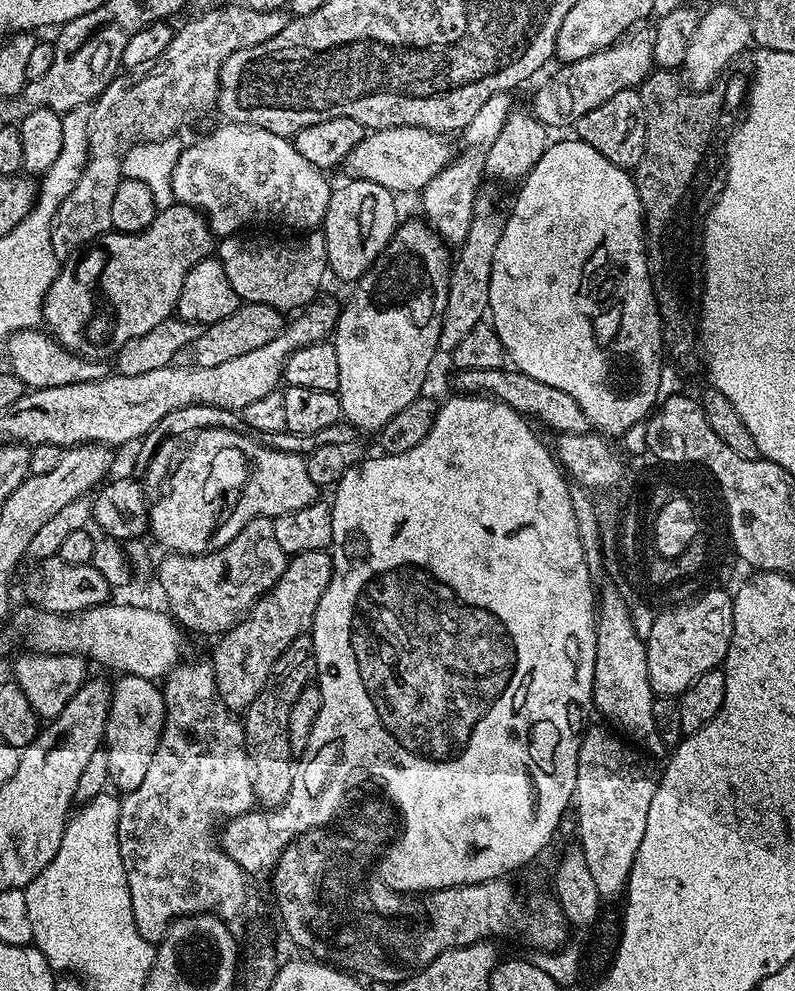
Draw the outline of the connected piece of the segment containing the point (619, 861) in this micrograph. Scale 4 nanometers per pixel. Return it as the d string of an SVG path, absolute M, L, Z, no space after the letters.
M607 727L591 728L581 735L578 750L574 797L576 824L580 827L578 847L585 854L587 869L598 886L601 898L619 897L628 887L628 875L634 866L638 846L642 846L642 834L646 834L648 829L646 814L650 814L658 776L655 771L652 773L651 766L647 764L649 761L619 735L613 734Z

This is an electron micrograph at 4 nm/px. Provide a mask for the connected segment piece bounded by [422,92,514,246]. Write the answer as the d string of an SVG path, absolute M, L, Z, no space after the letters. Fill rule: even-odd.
M507 92L494 94L479 109L474 118L459 133L458 147L455 149L452 161L441 172L434 174L430 182L422 190L424 196L423 219L428 227L434 229L440 239L448 246L459 246L470 231L470 222L474 218L476 197L481 191L480 180L485 177L486 154L490 154L490 146L494 146L494 138L502 134L502 126L509 112L513 111L513 97ZM480 188L480 189L479 189Z

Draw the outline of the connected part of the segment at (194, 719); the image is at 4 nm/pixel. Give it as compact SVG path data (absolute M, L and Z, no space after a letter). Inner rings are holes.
M181 662L163 677L162 691L164 693L164 728L160 732L160 741L150 758L150 767L146 770L146 778L142 778L142 783L138 785L138 790L127 793L121 799L120 813L118 814L118 846L120 847L120 857L122 866L126 870L126 882L130 890L130 906L132 907L132 917L138 926L138 934L142 938L158 942L166 934L166 930L174 921L181 916L194 916L197 914L215 914L221 920L231 921L231 916L236 916L244 908L244 903L248 900L249 877L234 862L234 858L222 851L218 846L218 829L225 822L234 819L235 816L244 816L247 812L253 811L257 807L255 796L255 778L252 770L251 756L247 752L244 741L243 723L230 711L224 703L220 701L220 696L216 692L216 678L212 675L211 663L187 664Z

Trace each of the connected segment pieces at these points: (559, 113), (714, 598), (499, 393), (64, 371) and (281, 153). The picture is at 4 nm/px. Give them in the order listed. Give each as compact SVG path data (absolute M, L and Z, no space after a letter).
M651 27L631 28L618 42L590 54L590 58L561 63L560 69L532 96L530 111L547 124L549 129L574 126L594 106L602 106L606 98L614 98L618 90L639 89L640 84L654 71L654 32Z
M713 587L685 603L658 612L648 632L646 628L650 686L656 696L679 697L706 670L723 665L732 637L732 596L723 587Z
M505 366L494 370L456 370L451 374L452 384L456 387L453 389L457 393L479 394L501 400L521 416L531 418L537 425L545 424L546 427L553 428L553 433L565 436L589 431L590 425L586 414L582 414L582 406L578 406L578 402L574 402L570 394L557 390L547 382L538 382L538 378L530 378L530 374L522 374L517 368Z
M39 327L15 332L6 341L8 347L7 367L19 378L25 389L53 388L54 386L74 386L78 382L94 382L106 378L110 368L105 361L88 360L76 352L63 348L47 331Z
M224 122L221 125L221 128L214 129L209 136L204 136L201 140L194 141L189 148L185 147L181 151L180 157L176 160L176 165L172 171L171 199L177 204L185 204L196 209L198 212L202 212L209 228L220 238L243 233L247 229L244 228L247 224L277 224L280 228L300 228L296 230L319 229L324 223L326 206L330 206L330 198L332 197L333 185L331 183L328 184L327 178L324 177L327 175L321 169L315 168L310 162L306 162L306 158L302 158L302 154L298 154L295 143L287 136L270 134L270 130L262 130L253 124Z

